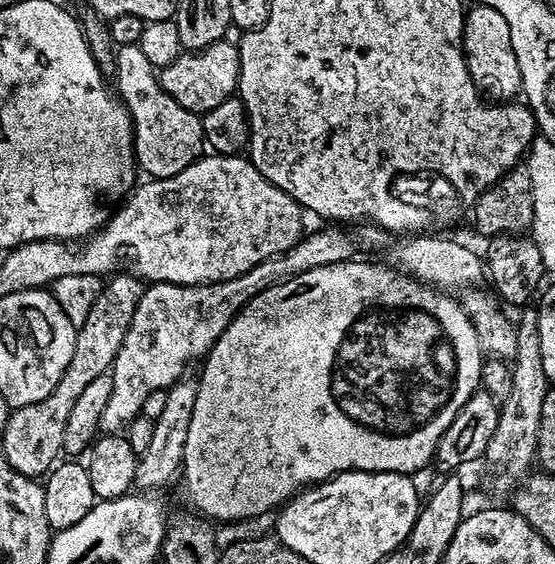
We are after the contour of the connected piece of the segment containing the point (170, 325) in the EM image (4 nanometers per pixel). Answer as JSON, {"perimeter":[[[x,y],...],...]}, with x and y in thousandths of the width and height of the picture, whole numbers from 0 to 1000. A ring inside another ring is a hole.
{"perimeter":[[[667,394],[632,402],[582,402],[589,404],[577,411],[555,410],[521,443],[492,457],[477,457],[477,465],[456,472],[456,479],[427,493],[382,504],[279,500],[259,509],[258,525],[247,535],[247,550],[240,550],[232,585],[222,601],[222,619],[211,628],[196,661],[204,677],[204,699],[196,699],[189,734],[182,734],[180,768],[207,770],[227,761],[238,741],[252,736],[256,713],[268,699],[286,690],[303,690],[317,676],[332,672],[335,660],[330,658],[337,645],[350,638],[364,640],[391,606],[391,599],[398,599],[413,571],[420,571],[423,559],[470,514],[505,504],[508,496],[519,496],[535,486],[550,486],[550,479],[571,479],[571,472],[638,461],[643,454],[640,433],[647,440],[688,441],[701,426],[697,411]]]}

